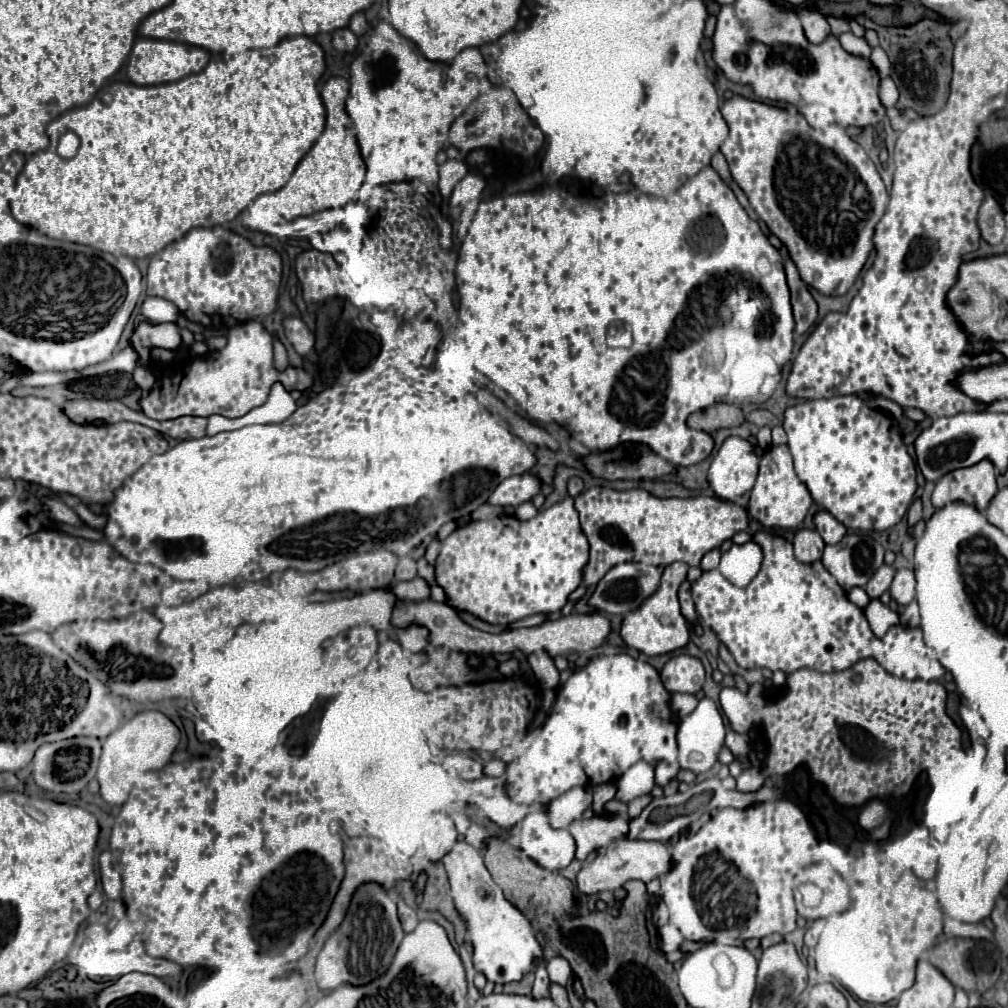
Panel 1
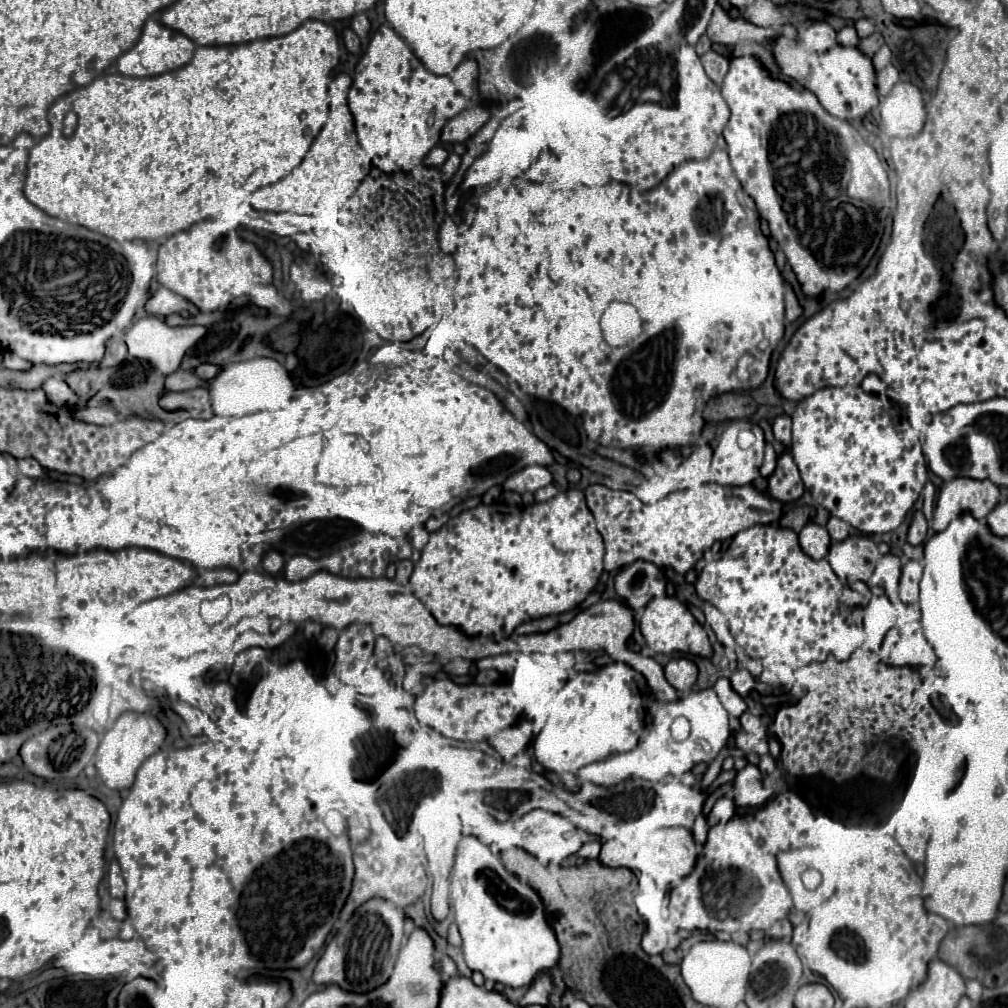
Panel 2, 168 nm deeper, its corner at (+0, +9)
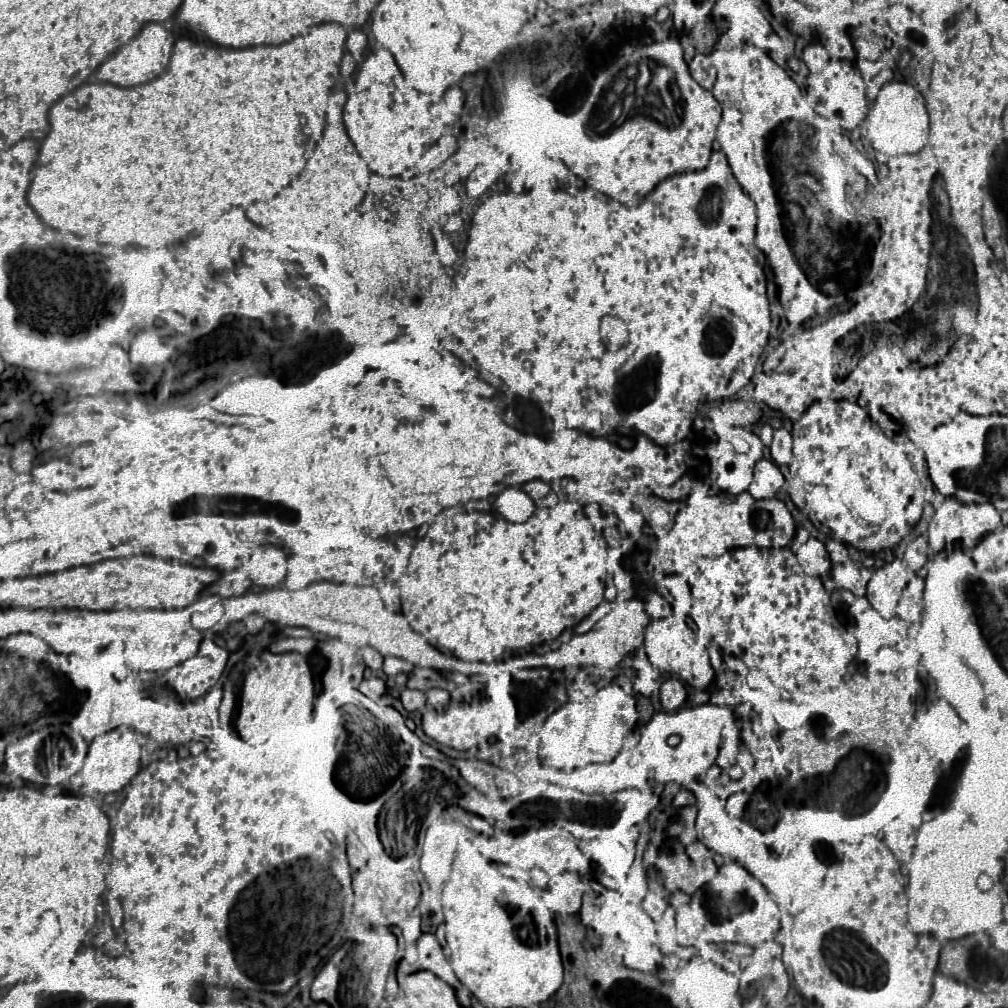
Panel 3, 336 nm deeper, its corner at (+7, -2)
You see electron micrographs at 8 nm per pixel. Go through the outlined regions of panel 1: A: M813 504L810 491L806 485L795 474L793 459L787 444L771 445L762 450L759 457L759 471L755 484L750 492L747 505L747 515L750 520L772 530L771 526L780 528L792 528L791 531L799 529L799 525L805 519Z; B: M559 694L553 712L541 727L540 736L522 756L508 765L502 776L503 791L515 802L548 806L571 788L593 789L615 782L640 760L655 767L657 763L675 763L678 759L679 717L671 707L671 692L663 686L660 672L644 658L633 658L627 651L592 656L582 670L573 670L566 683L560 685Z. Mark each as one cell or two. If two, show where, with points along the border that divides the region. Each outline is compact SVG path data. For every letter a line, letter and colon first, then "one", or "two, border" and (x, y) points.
A: one
B: one

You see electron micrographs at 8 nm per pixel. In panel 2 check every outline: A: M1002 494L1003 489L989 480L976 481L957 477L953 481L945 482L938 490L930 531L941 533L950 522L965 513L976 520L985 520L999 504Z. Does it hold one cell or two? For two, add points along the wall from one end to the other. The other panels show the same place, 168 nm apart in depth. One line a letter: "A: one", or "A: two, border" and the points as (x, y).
A: one

